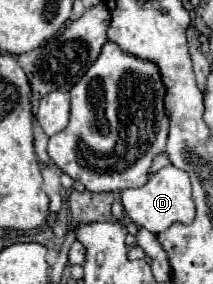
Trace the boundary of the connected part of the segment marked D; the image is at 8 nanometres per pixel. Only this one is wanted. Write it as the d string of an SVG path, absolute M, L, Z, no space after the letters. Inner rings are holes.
M169 164L155 172L145 186L129 188L121 192L125 214L141 228L147 228L153 234L165 232L171 224L191 224L195 220L195 204L191 198L191 182L185 170Z

